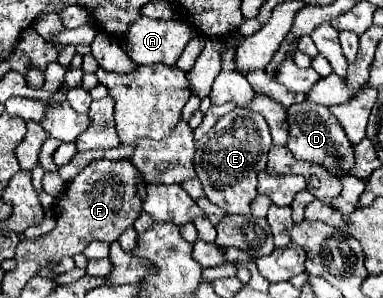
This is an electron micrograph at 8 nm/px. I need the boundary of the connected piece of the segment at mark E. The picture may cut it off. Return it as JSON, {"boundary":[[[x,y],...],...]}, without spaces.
{"boundary":[[[236,108],[222,116],[212,126],[212,132],[208,132],[204,140],[196,142],[194,168],[206,198],[220,206],[226,214],[248,214],[250,202],[258,196],[258,172],[266,168],[270,146],[270,130],[260,114],[246,108]]]}

